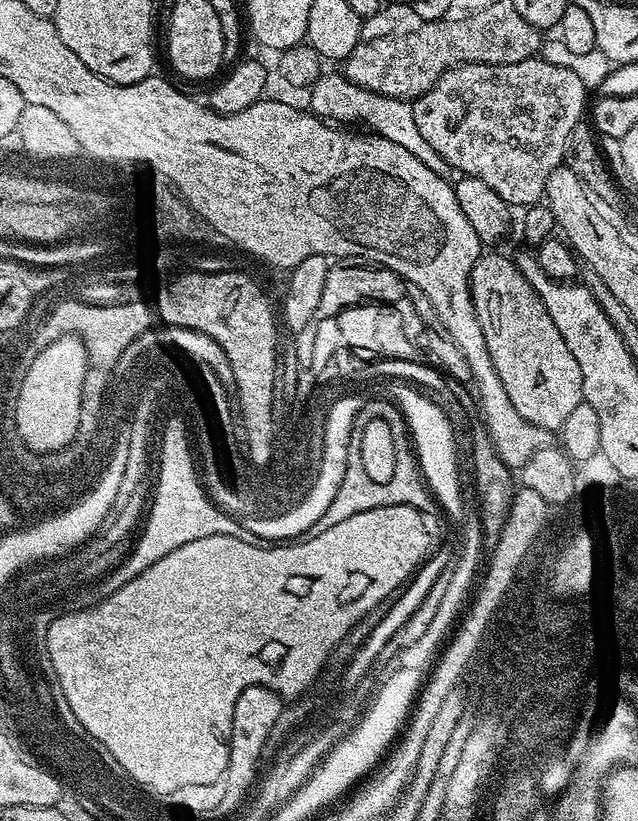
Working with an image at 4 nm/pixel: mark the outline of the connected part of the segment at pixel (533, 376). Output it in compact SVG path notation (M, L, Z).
M488 254L481 255L472 271L472 301L482 326L482 338L486 338L486 350L490 350L494 370L498 370L498 378L502 378L502 386L506 386L510 406L514 406L514 410L518 410L518 414L534 426L558 430L566 418L570 418L574 406L584 403L582 370L578 370L578 361L574 354L570 354L566 338L558 334L554 318L546 314L546 306L542 306L537 293L534 296L504 296L504 272L520 272L515 259Z

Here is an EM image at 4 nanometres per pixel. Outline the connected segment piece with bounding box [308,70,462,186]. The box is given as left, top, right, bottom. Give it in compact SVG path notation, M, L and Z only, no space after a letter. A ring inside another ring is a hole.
M325 71L321 73L319 79L312 85L309 94L309 111L313 115L319 116L328 122L347 124L346 122L364 122L375 135L386 138L387 141L395 142L398 146L405 147L410 154L418 158L424 166L434 171L438 178L442 178L446 183L455 186L459 183L462 173L439 156L431 144L428 144L424 137L420 135L418 127L414 121L413 108L411 103L388 95L380 95L374 91L368 91L349 82L348 77L341 71Z

